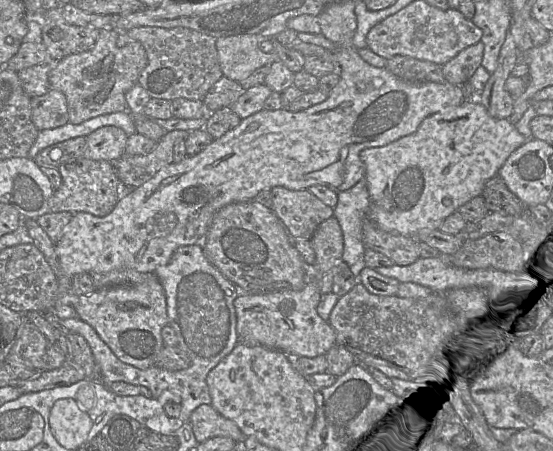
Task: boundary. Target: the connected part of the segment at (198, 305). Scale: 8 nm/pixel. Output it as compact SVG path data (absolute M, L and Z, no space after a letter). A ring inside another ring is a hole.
M201 244L179 247L174 252L169 263L165 266L157 267L154 273L165 290L168 325L170 325L176 333L178 347L183 350L191 360L191 364L188 368L180 371L168 371L157 366L152 366L145 370L141 370L122 362L99 337L96 331L78 316L75 318L63 319L62 324L68 331L77 333L85 338L100 372L101 381L104 384L123 381L133 385L141 385L147 387L151 391L152 397L155 399L157 399L164 391L169 390L175 395L181 397L178 410L172 416L179 417L184 422L190 423L191 414L196 408L203 404L210 405L212 403L207 385L207 376L209 372L216 367L217 364L227 356L239 342L234 300L243 293L241 293L232 282L225 278L223 274L212 265L206 257Z

